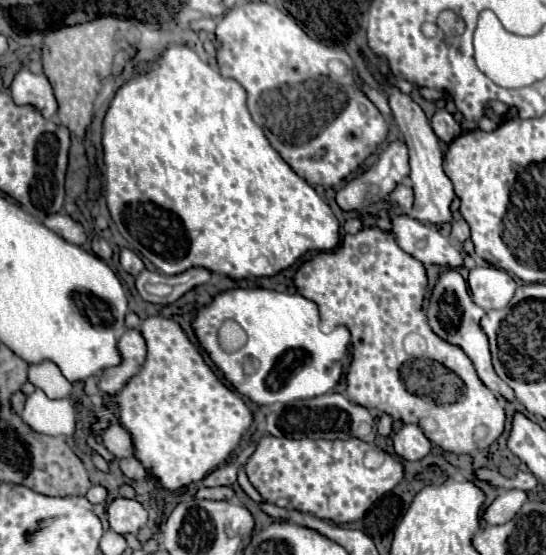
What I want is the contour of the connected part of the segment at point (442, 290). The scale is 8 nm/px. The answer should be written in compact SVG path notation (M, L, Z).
M449 269L447 273L441 275L439 283L435 285L433 293L431 293L431 301L429 301L429 307L427 307L427 317L429 317L429 325L431 329L445 341L449 343L455 343L459 345L473 361L475 369L477 369L477 375L479 379L495 393L503 395L507 401L513 401L515 395L513 395L513 389L501 381L497 377L497 373L493 371L493 365L491 365L491 353L489 353L489 343L487 343L487 335L483 333L483 329L479 327L479 319L485 315L485 311L473 303L471 295L469 295L469 289L467 289L467 283L465 279L459 275L457 269Z

